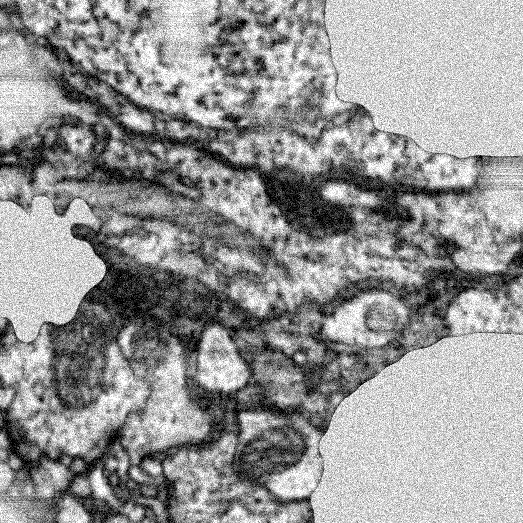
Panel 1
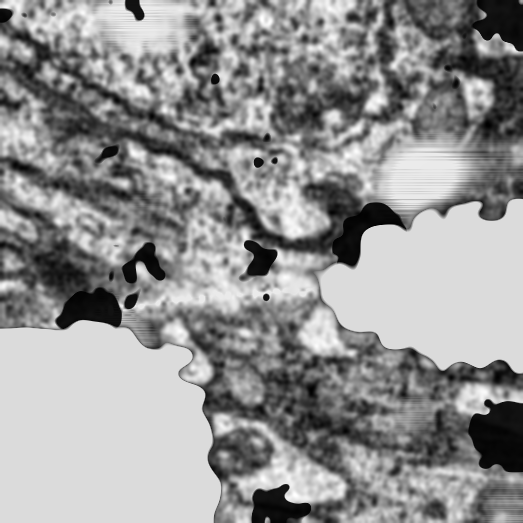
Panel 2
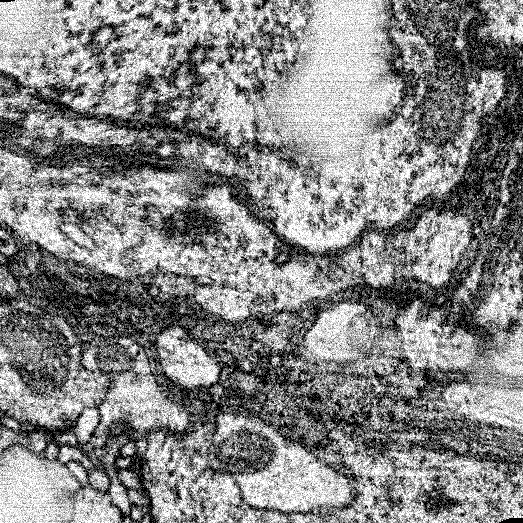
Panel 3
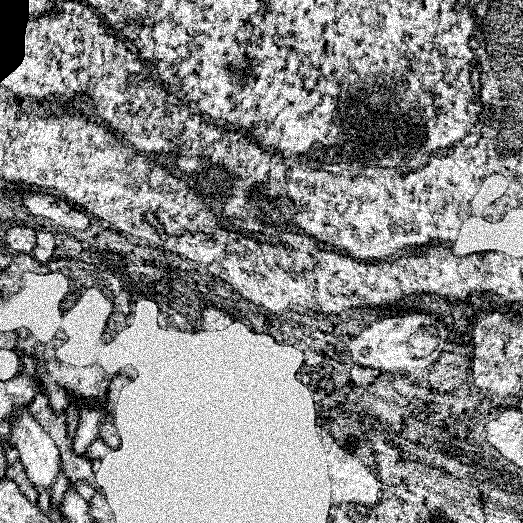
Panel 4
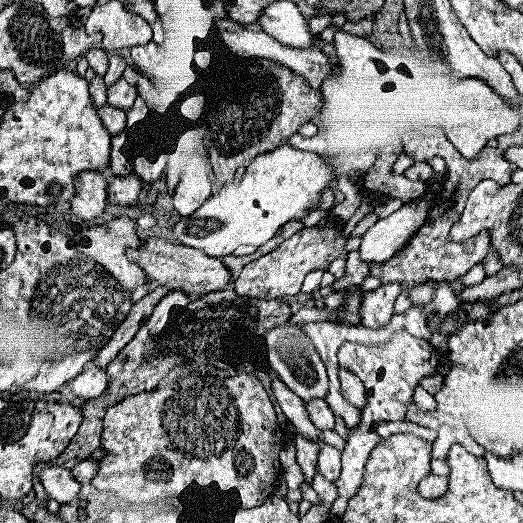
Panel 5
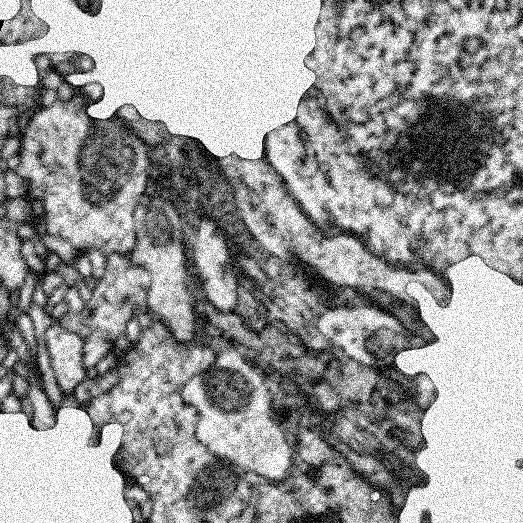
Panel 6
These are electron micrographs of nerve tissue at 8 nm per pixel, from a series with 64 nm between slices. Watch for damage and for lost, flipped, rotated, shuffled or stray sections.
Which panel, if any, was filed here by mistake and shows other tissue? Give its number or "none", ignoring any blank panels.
5

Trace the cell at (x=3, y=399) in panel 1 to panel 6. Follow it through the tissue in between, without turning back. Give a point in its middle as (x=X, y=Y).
(x=17, y=187)

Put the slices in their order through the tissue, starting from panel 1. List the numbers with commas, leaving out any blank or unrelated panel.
1, 2, 3, 4, 6

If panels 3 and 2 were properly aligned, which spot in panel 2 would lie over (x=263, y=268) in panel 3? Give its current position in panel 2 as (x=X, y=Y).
(x=240, y=261)

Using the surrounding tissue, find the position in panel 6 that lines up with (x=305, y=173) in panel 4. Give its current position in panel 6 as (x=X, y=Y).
(x=364, y=165)

